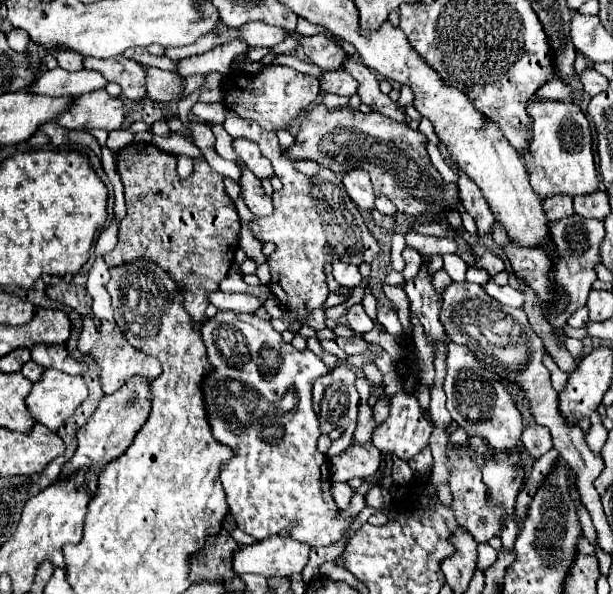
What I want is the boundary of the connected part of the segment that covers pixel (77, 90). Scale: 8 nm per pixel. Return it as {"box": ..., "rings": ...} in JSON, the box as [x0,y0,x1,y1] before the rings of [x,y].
{"box":[27,67,107,97],"rings":[[[55,67],[51,71],[41,73],[31,85],[27,93],[33,95],[49,95],[49,97],[79,97],[87,91],[105,87],[107,81],[97,71],[81,69],[77,73],[65,71],[61,67]]]}

